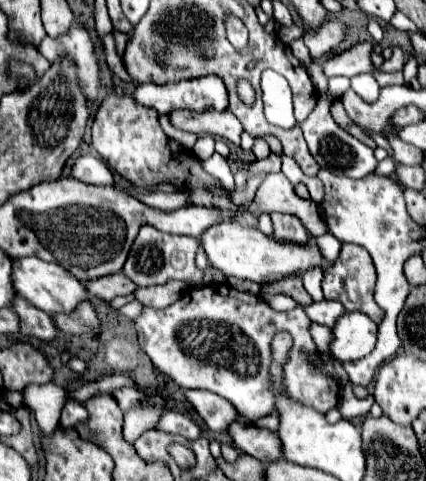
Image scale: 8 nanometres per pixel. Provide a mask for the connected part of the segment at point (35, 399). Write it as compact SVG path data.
M48 382L48 384L32 384L24 392L24 404L30 406L36 414L36 422L44 434L52 434L58 426L60 410L66 404L66 390Z

